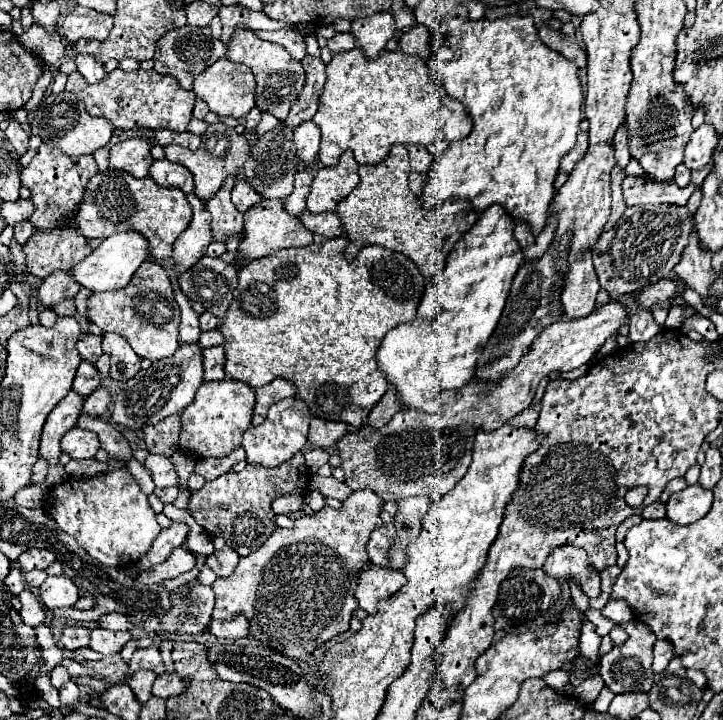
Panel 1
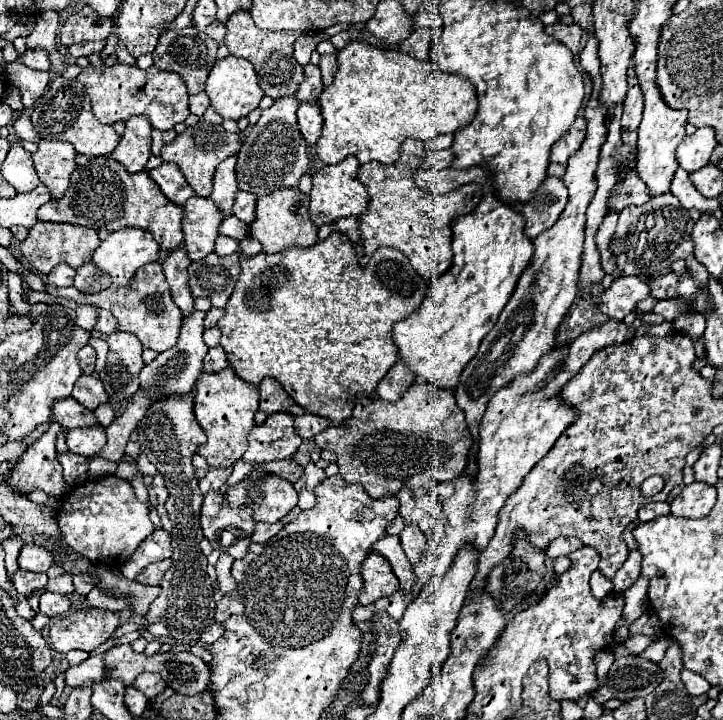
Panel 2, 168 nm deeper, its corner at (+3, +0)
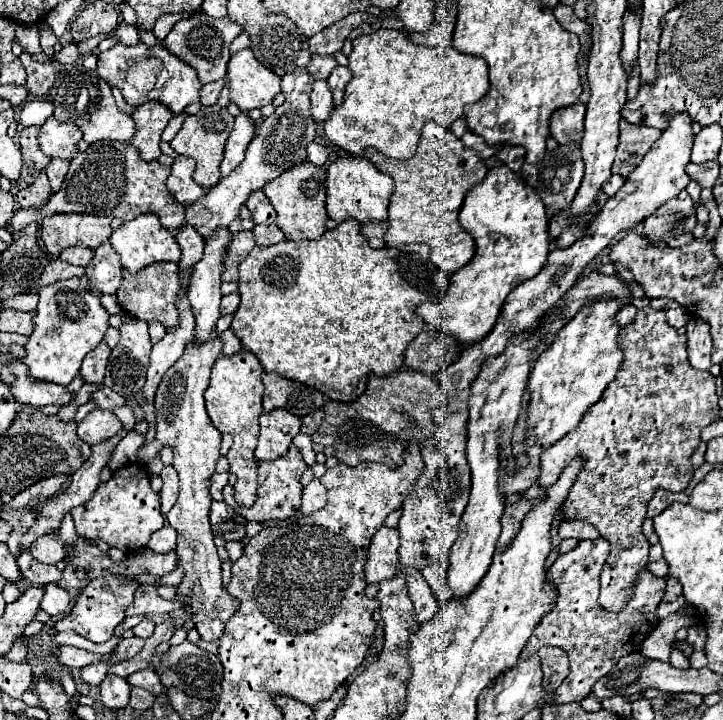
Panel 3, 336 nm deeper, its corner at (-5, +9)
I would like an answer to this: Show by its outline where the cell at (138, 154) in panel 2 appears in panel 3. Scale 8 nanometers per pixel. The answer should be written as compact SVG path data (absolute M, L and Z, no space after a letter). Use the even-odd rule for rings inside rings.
M148 101L134 111L134 123L136 133L132 137L132 145L140 151L140 157L144 161L152 161L160 157L160 135L166 129L172 113L168 107L156 101Z

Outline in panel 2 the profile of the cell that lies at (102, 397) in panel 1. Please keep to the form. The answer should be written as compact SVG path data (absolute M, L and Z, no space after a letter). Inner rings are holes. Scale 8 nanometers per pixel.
M104 404L104 406L100 406L96 412L94 412L94 416L96 416L96 420L100 422L100 426L110 426L112 422L114 422L114 412L112 412L112 408L110 408L110 404Z

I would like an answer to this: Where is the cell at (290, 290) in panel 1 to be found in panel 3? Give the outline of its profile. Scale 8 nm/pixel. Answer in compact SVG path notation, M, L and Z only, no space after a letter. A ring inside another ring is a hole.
M344 221L340 223L336 229L326 231L320 239L316 241L282 241L276 245L268 245L268 247L254 247L248 257L240 263L240 281L238 281L238 295L240 295L240 307L234 313L234 321L232 321L232 331L236 333L236 337L242 341L242 347L250 353L254 353L258 357L258 361L262 363L266 373L278 373L286 379L294 379L300 381L308 387L318 389L320 393L324 393L328 399L332 401L340 401L340 403L350 403L354 397L360 397L366 389L366 375L374 373L378 377L396 373L402 363L404 363L404 349L408 347L408 343L424 329L424 323L420 323L420 319L414 315L414 307L422 301L432 301L434 297L438 297L440 293L444 293L446 285L448 285L448 275L442 273L432 261L430 261L430 249L428 245L420 245L420 243L412 243L412 245L400 245L400 247L384 247L384 249L372 249L368 245L368 241L362 237L360 233L360 223L358 221Z

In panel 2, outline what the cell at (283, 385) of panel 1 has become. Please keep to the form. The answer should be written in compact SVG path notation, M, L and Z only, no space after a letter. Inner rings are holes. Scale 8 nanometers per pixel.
M264 378L258 386L260 390L260 406L256 412L256 424L264 424L264 420L274 414L274 412L288 412L292 416L302 416L306 414L306 410L302 410L302 406L298 406L280 386L280 382L276 382L274 378Z

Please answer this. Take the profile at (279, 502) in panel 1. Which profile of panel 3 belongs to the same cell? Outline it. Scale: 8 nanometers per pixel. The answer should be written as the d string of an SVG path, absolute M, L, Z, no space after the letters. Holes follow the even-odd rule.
M290 445L288 453L274 459L274 461L262 461L258 463L258 497L254 501L252 507L244 507L244 505L236 505L234 501L234 487L226 485L224 487L224 501L226 505L230 505L238 515L246 517L248 521L270 521L270 519L286 519L292 517L300 511L300 497L302 497L302 483L300 483L300 475L306 469L306 463L300 455L300 451Z

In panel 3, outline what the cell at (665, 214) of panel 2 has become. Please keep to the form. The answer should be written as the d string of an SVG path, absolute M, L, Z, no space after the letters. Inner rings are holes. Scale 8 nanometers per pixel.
M680 191L678 197L666 201L652 217L646 217L642 227L650 245L664 245L664 237L690 233L696 223L696 205L686 191Z

